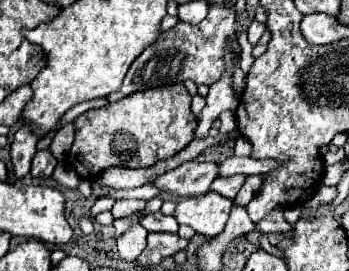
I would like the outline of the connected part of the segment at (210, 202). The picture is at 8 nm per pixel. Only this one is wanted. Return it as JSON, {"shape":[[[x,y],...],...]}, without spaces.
{"shape":[[[207,192],[203,196],[191,196],[179,200],[173,216],[179,224],[191,226],[197,234],[213,238],[219,232],[223,232],[229,220],[231,206],[233,206],[231,200],[215,192]]]}

